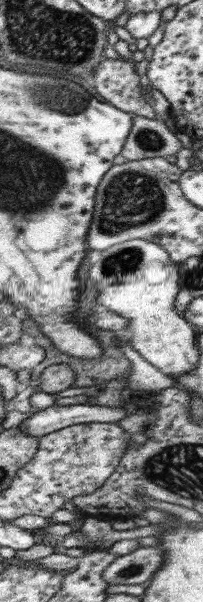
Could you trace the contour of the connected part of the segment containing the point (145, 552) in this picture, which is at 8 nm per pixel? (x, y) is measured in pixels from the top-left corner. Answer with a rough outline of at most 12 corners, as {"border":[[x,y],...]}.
{"border":[[137,547],[101,573],[107,584],[145,584],[162,565],[162,550]]}

